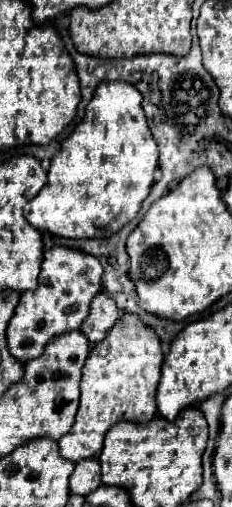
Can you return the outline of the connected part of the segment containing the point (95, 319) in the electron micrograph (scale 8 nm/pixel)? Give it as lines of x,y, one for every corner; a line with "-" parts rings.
98,292
90,302
90,314
86,316
86,322
82,322
80,328
90,340
90,346
98,344
106,336
110,326
114,326
116,318
118,318
118,308
114,298
106,296
104,292

